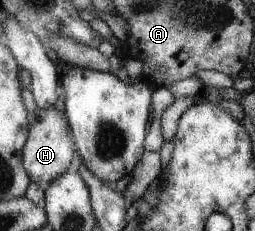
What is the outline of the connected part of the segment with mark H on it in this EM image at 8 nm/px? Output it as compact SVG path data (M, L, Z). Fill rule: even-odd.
M62 104L54 108L37 107L28 112L29 134L22 148L22 163L29 178L37 184L51 184L58 176L67 172L73 162L76 146L72 137L68 120L63 114Z

